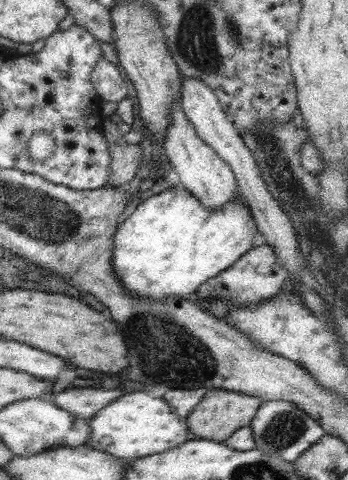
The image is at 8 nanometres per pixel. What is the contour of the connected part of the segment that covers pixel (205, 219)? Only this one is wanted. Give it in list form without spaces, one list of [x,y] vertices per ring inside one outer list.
[[[168,187],[140,202],[132,214],[118,226],[117,233],[114,234],[114,272],[121,280],[122,287],[130,291],[130,295],[148,299],[191,298],[198,286],[221,271],[229,269],[242,254],[253,249],[252,239],[256,233],[258,229],[250,207],[240,195],[236,195],[232,202],[225,203],[219,209],[213,209],[205,207],[196,196],[184,188]]]

